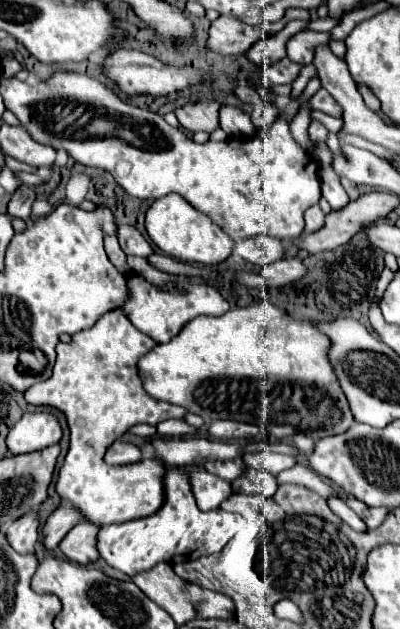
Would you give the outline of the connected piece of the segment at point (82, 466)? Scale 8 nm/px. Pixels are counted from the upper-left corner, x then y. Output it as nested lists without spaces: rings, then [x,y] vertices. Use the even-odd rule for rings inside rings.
[[[123,309],[107,311],[103,317],[99,317],[97,325],[79,331],[73,335],[71,343],[59,343],[57,345],[57,363],[53,367],[53,375],[43,381],[35,383],[31,389],[25,391],[25,399],[31,405],[51,405],[57,407],[67,415],[69,429],[71,429],[71,445],[69,453],[65,457],[65,465],[59,471],[57,479],[57,493],[61,499],[71,501],[87,521],[93,521],[97,525],[111,525],[111,523],[125,523],[131,519],[141,519],[151,513],[157,513],[165,501],[163,493],[163,477],[165,477],[165,463],[159,459],[141,459],[139,463],[131,465],[107,465],[103,461],[103,453],[113,443],[113,439],[119,439],[123,433],[127,433],[129,427],[139,423],[159,423],[169,417],[183,417],[187,411],[181,405],[171,405],[165,401],[153,399],[141,383],[137,361],[155,347],[157,343],[141,333],[125,315]]]

